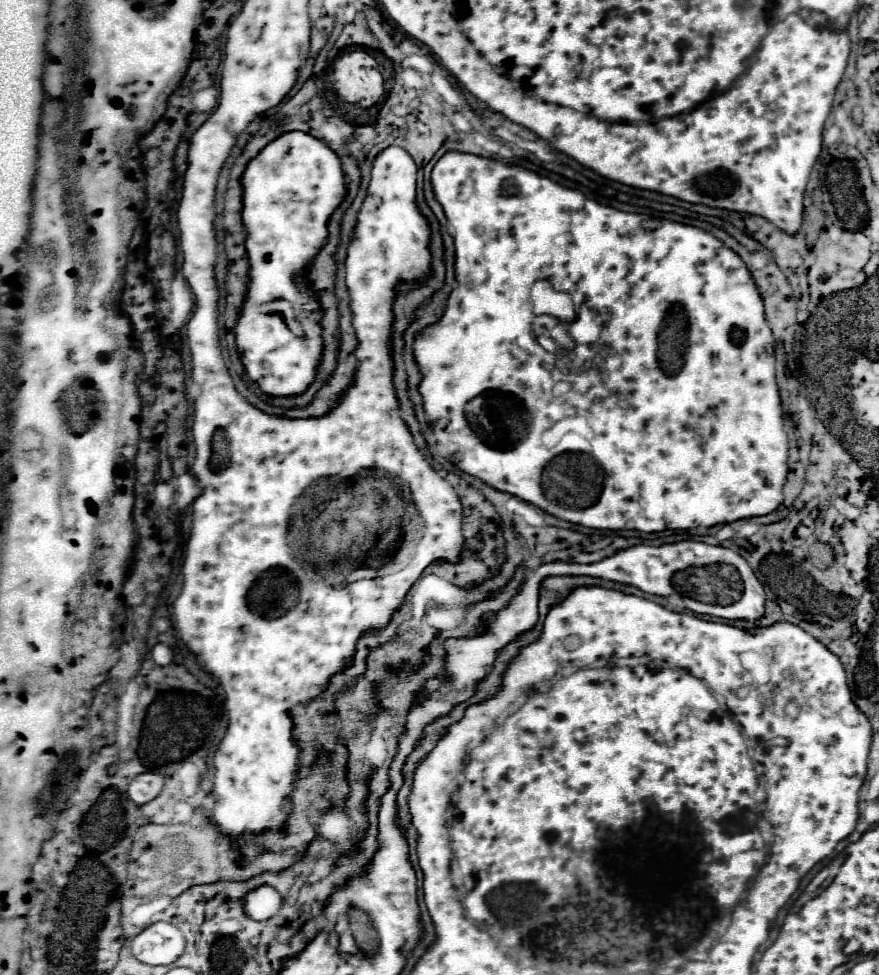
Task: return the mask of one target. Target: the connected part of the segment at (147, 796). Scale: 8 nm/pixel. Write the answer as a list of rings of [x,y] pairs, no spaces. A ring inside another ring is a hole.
[[[141,773],[141,775],[137,775],[137,777],[131,781],[127,793],[129,793],[129,797],[131,797],[135,803],[143,805],[143,803],[155,799],[155,797],[161,793],[163,783],[165,783],[165,779],[163,779],[163,775],[159,775],[159,773]]]

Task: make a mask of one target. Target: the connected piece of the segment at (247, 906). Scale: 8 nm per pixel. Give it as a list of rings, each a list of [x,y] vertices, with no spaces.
[[[261,885],[257,889],[251,889],[243,897],[243,911],[255,921],[271,919],[281,909],[281,905],[283,897],[271,885]]]

